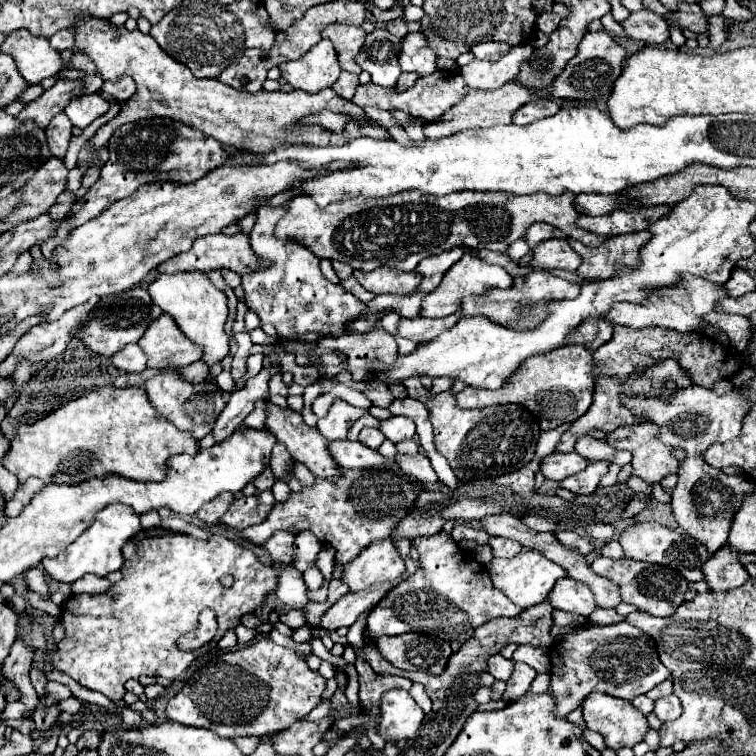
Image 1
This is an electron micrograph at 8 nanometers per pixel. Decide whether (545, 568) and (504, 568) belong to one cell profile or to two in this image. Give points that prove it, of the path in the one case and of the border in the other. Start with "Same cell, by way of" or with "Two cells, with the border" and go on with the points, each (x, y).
Same cell, by way of (528, 576)

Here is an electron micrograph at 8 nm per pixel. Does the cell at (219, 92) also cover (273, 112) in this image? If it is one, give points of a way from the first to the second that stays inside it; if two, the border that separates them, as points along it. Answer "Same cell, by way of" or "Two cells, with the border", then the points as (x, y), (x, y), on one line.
Same cell, by way of (228, 101)

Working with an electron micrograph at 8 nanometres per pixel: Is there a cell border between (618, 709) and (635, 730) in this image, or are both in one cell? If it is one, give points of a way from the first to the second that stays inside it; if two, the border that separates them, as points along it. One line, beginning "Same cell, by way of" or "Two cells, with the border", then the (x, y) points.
Same cell, by way of (626, 720)

